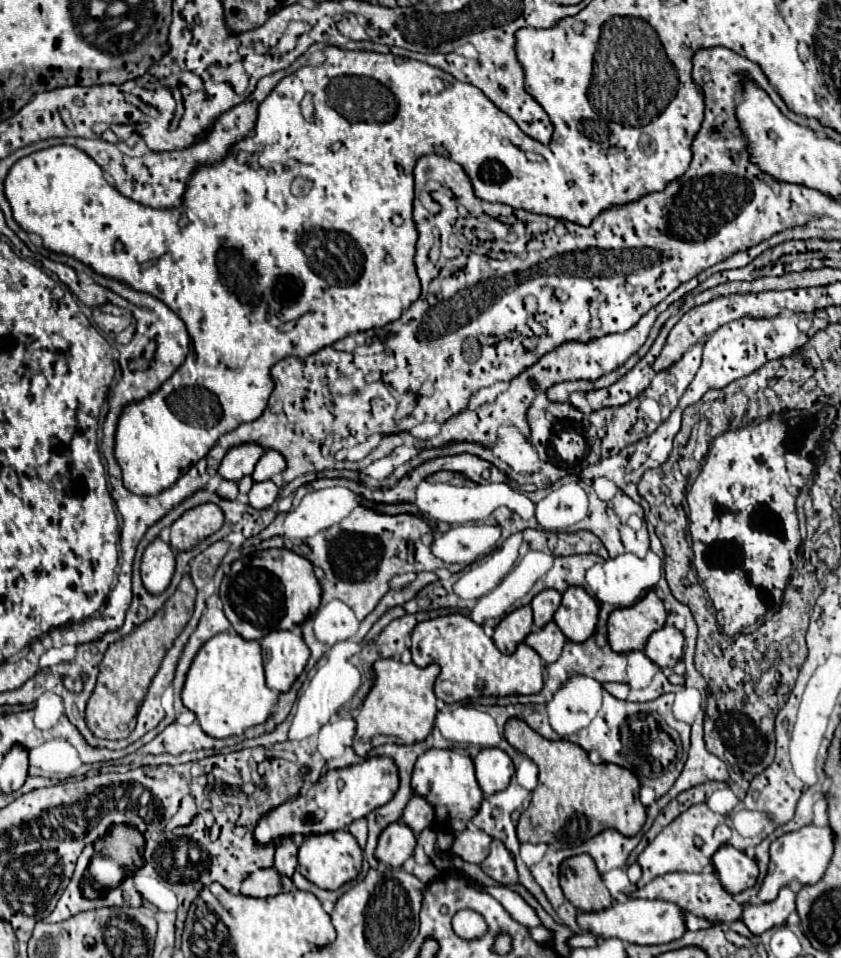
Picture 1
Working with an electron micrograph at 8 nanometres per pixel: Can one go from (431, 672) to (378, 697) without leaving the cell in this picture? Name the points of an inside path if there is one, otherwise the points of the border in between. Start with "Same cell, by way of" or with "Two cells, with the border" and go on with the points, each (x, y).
Same cell, by way of (416, 683), (384, 683)

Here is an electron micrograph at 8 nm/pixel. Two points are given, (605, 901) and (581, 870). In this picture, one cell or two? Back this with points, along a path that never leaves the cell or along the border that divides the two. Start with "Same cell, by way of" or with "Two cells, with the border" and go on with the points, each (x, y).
Same cell, by way of (588, 887)

